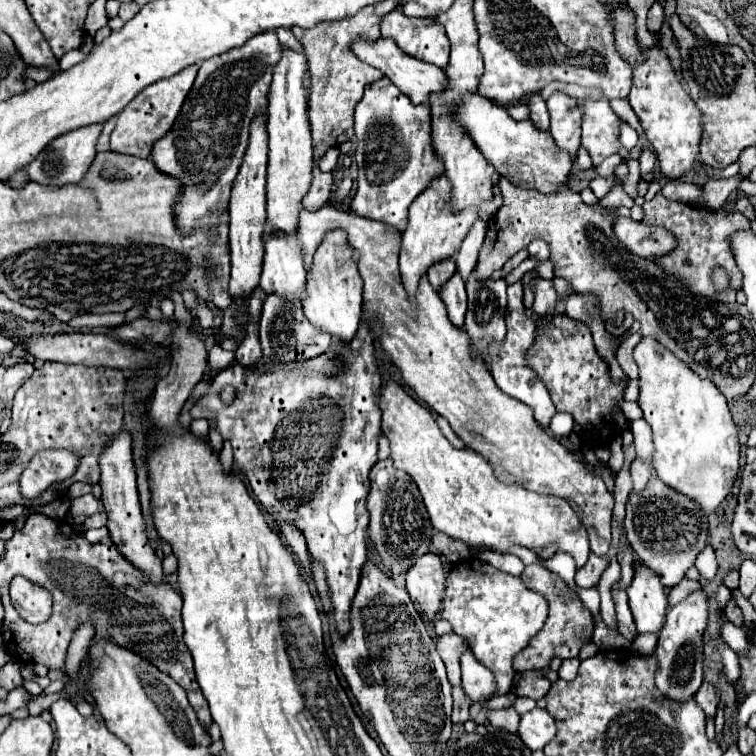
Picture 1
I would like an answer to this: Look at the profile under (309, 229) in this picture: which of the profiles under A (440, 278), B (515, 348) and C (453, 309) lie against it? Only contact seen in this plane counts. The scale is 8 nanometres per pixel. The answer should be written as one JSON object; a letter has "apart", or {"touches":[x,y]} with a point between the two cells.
{"A":{"touches":[430,284]},"B":{"touches":[514,398]},"C":{"touches":[446,311]}}

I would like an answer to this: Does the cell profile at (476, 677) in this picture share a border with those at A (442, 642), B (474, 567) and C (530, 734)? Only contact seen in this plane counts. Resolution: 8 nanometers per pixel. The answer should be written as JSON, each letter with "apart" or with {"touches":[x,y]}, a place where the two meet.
{"A":{"touches":[459,665]},"B":{"touches":[486,668]},"C":"apart"}

